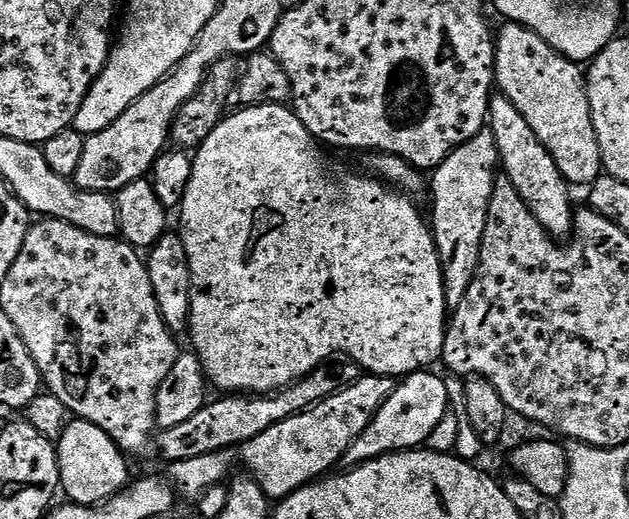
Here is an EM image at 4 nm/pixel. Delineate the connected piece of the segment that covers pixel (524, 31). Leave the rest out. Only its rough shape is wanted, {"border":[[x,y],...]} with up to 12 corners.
{"border":[[497,31],[494,81],[571,187],[603,177],[579,63]]}

